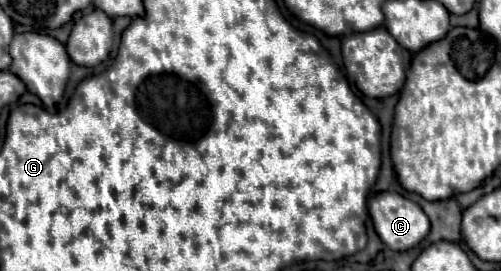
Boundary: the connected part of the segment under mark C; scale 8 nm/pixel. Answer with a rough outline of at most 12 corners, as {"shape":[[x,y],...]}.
{"shape":[[397,192],[371,196],[373,228],[395,252],[429,234],[421,206]]}

